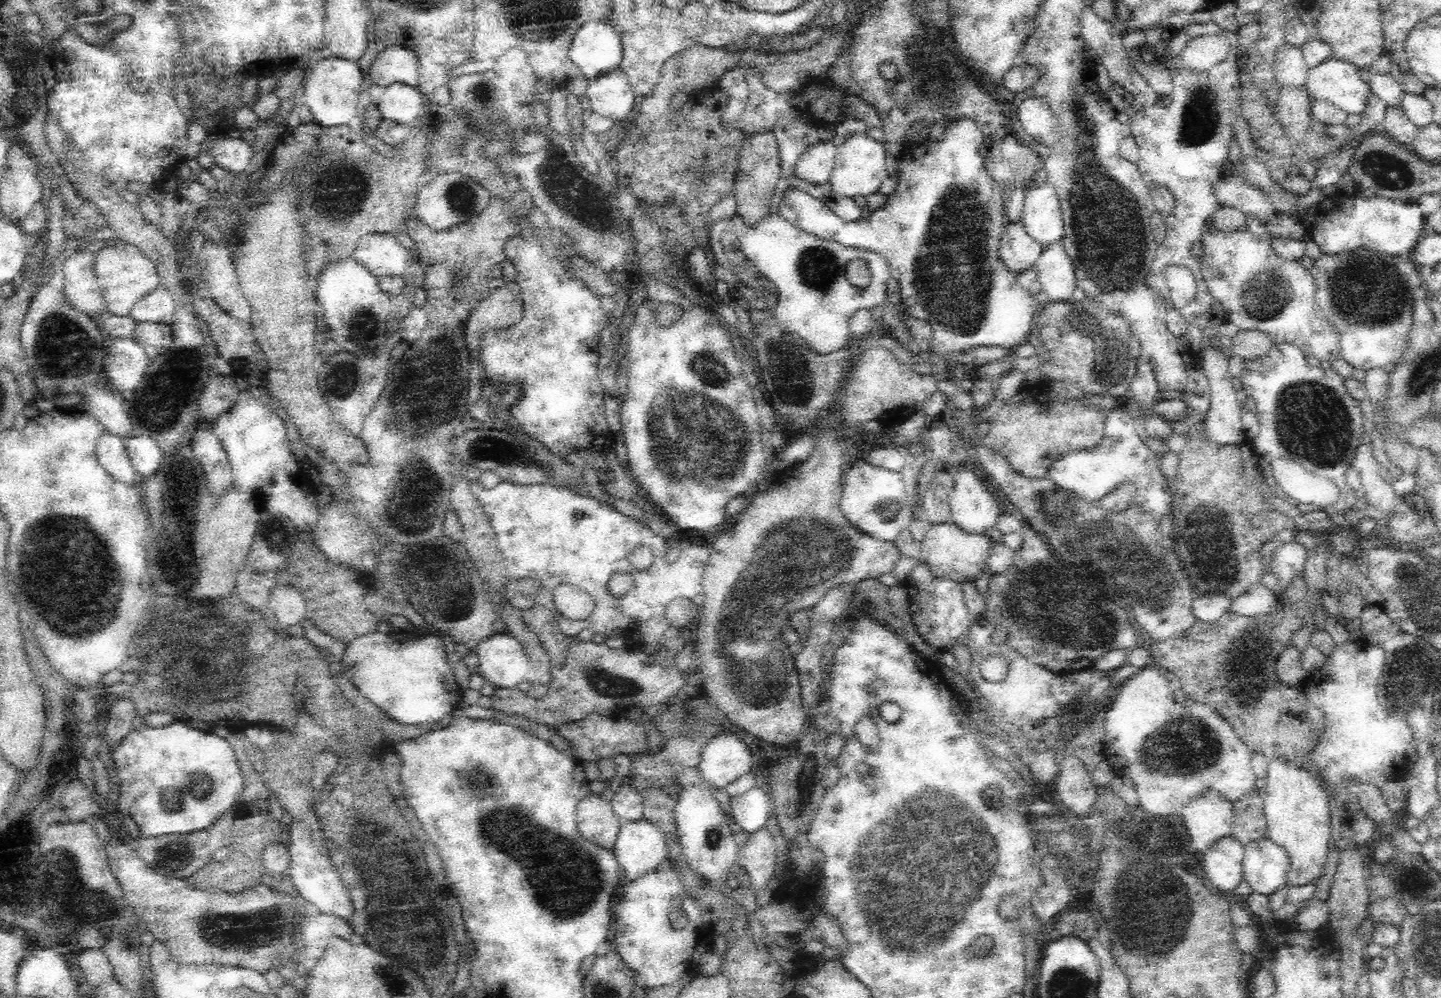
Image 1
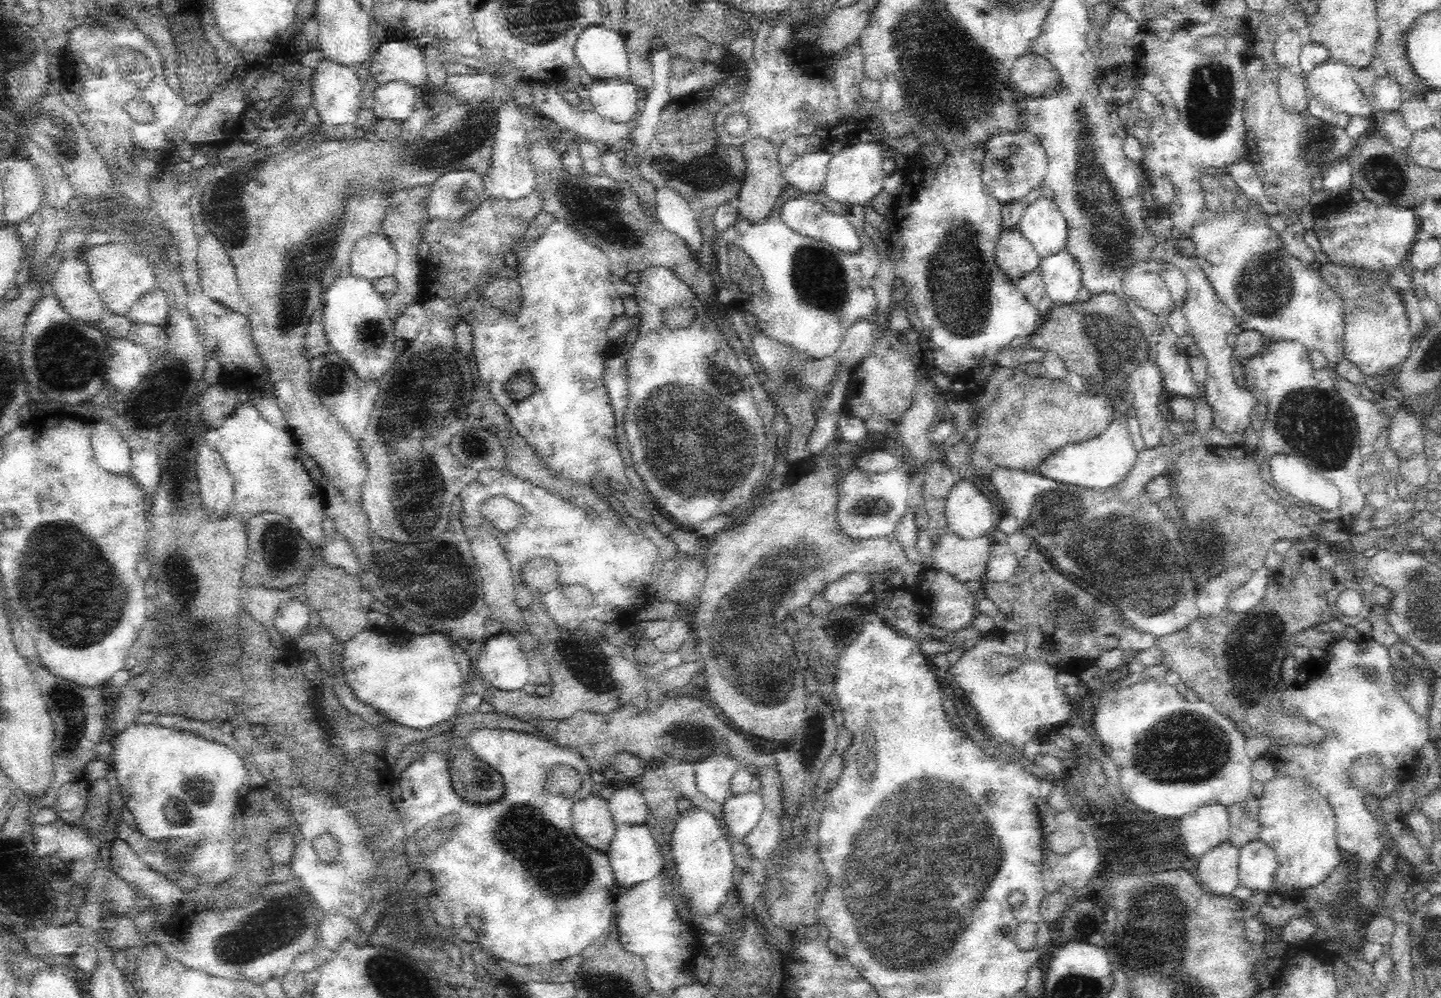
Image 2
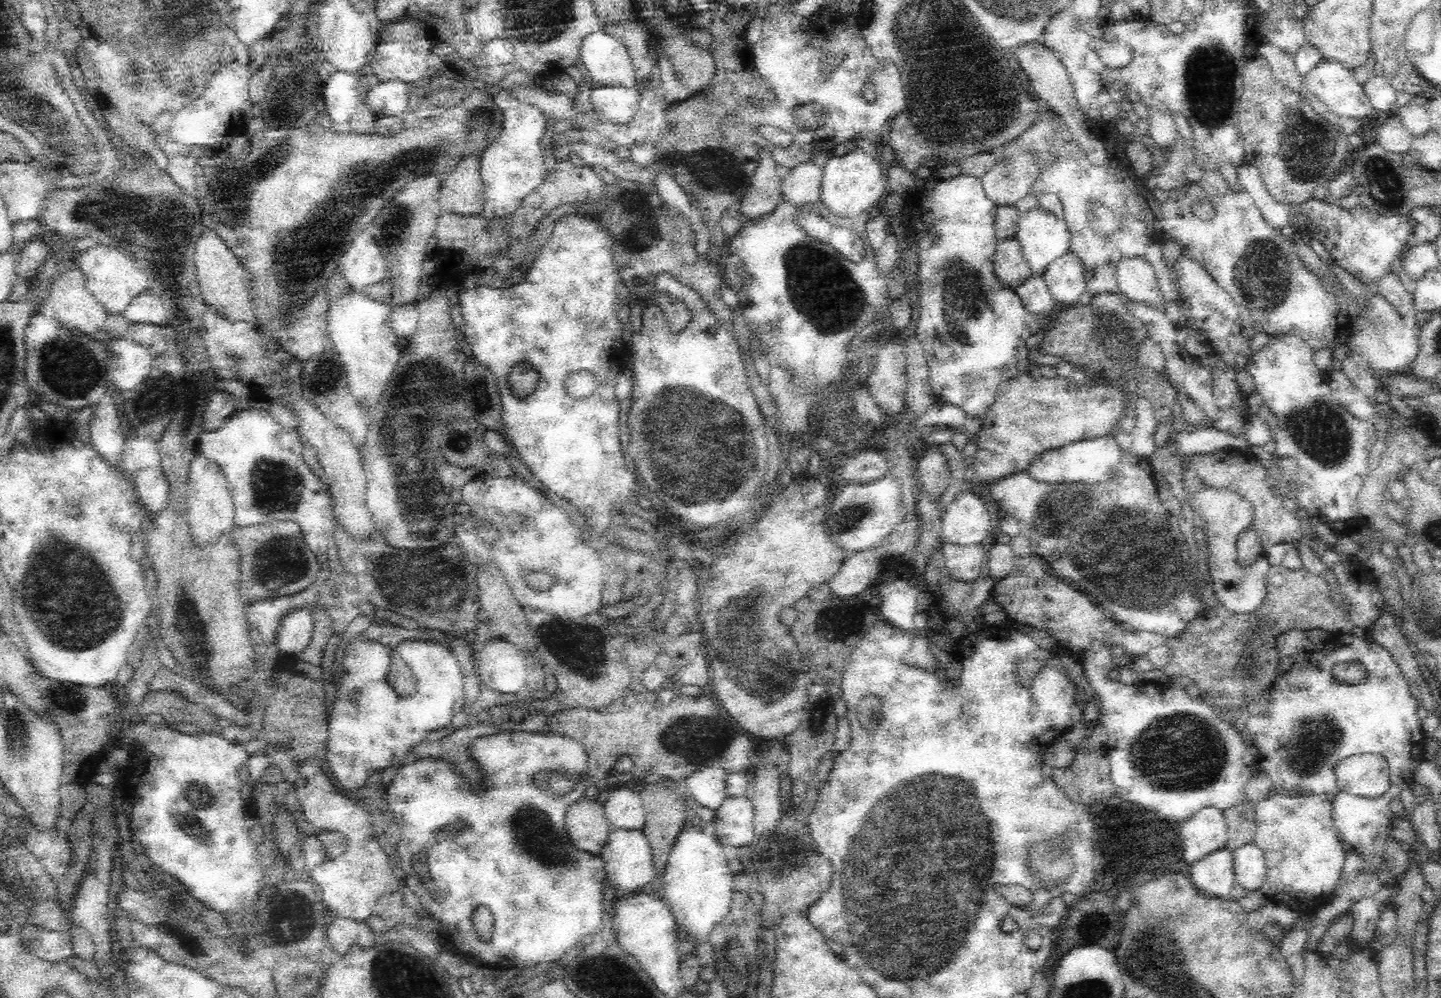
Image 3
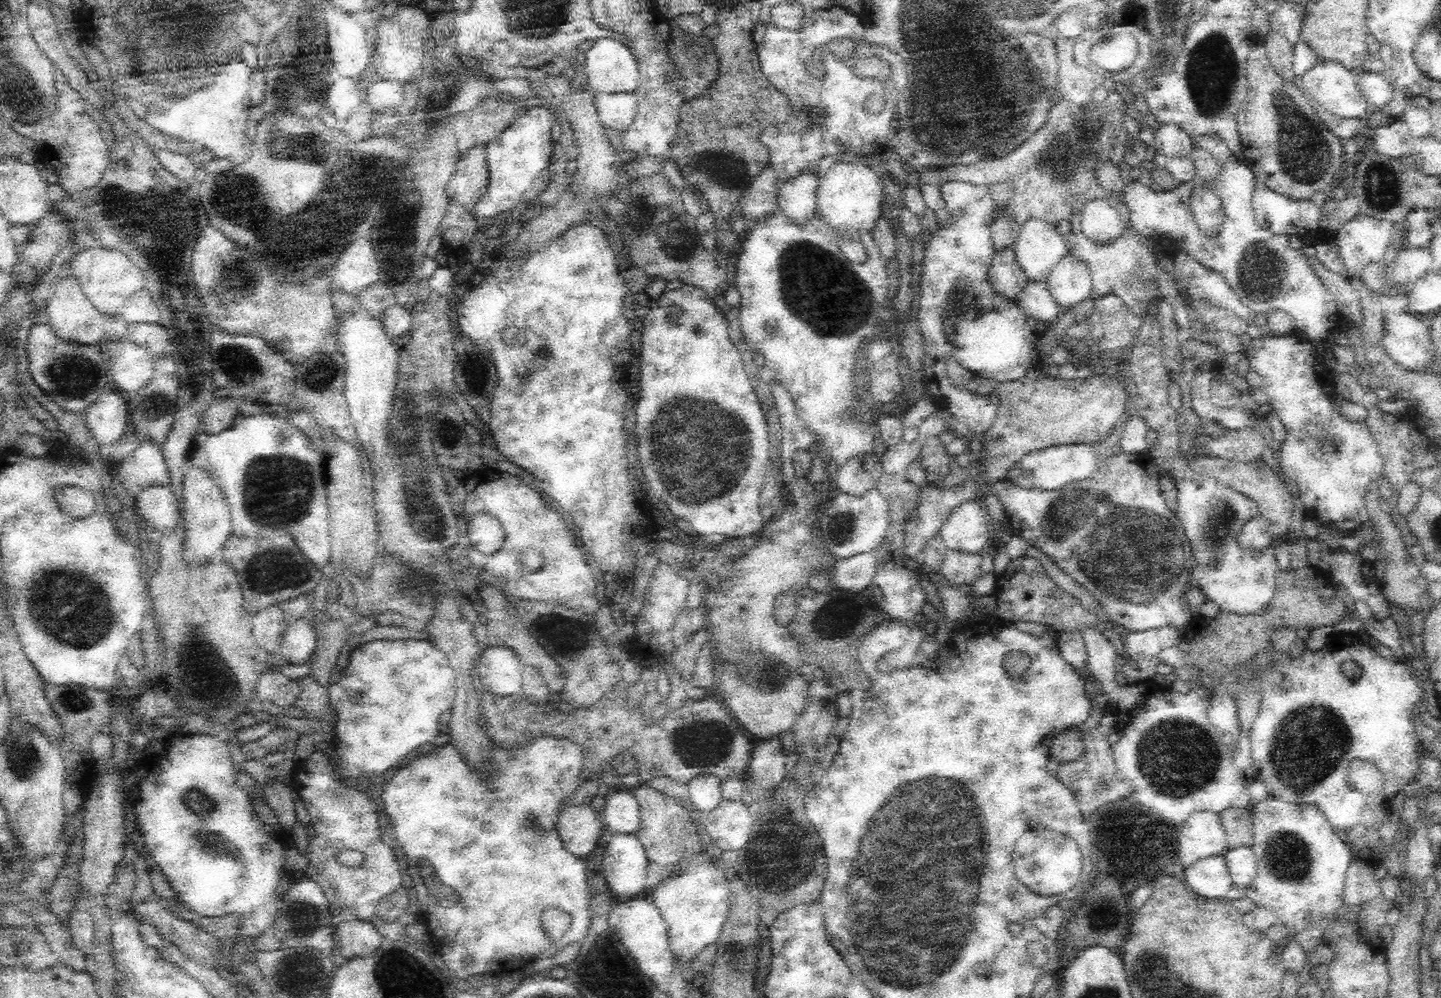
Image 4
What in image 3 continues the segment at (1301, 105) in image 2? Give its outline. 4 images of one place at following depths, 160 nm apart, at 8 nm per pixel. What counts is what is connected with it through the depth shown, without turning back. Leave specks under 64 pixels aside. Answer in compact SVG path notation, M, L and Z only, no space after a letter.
M1264 40L1257 48L1271 68L1274 78L1294 91L1299 90L1303 76L1297 71L1295 58L1283 48L1274 46L1270 41Z

